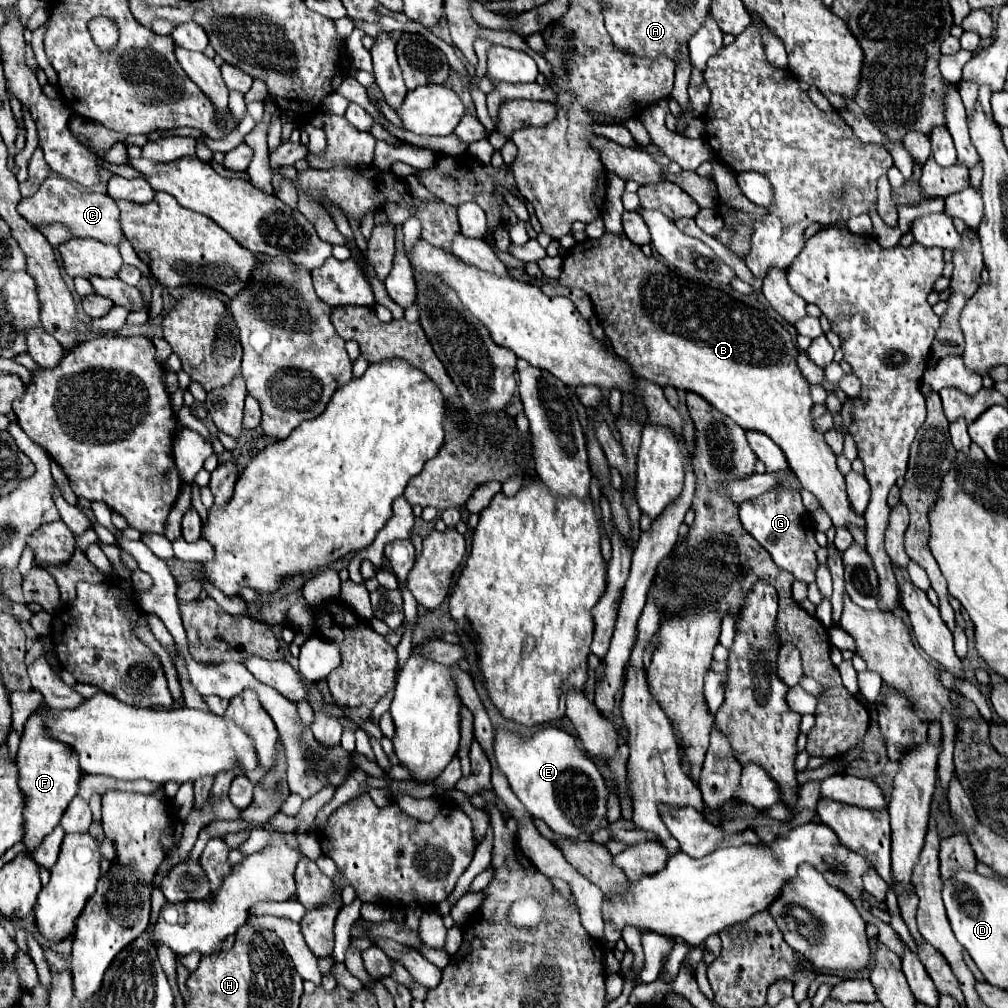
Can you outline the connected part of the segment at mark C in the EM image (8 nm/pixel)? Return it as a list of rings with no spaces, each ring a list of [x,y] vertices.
[[[53,175],[47,177],[47,183],[39,187],[35,197],[21,199],[17,211],[33,225],[45,227],[49,223],[65,225],[73,237],[93,237],[105,245],[119,245],[123,241],[123,231],[119,225],[119,209],[109,195],[103,193],[83,193],[71,181]]]

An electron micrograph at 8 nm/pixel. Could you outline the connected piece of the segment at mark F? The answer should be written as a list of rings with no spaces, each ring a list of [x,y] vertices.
[[[33,713],[27,723],[21,737],[21,745],[17,751],[17,785],[23,793],[23,845],[27,853],[31,855],[43,841],[45,835],[49,835],[57,825],[61,815],[65,813],[71,799],[77,795],[77,783],[79,775],[79,761],[75,751],[67,747],[65,743],[55,743],[55,739],[47,739],[43,735],[43,715]]]

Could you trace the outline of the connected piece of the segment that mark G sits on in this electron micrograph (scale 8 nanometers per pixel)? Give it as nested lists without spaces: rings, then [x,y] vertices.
[[[777,489],[763,497],[755,497],[749,501],[743,501],[739,505],[739,517],[745,527],[745,531],[759,541],[763,549],[767,549],[773,557],[773,561],[795,575],[797,581],[813,583],[815,571],[817,571],[817,541],[815,541],[815,525],[811,525],[811,515],[801,503],[799,491],[789,489]]]

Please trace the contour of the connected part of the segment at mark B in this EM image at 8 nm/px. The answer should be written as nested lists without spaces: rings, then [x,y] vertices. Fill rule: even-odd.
[[[603,233],[601,239],[585,239],[583,243],[567,249],[559,285],[579,287],[591,297],[595,315],[613,351],[633,367],[637,377],[661,387],[673,385],[675,389],[695,391],[743,429],[763,431],[785,453],[789,467],[801,481],[801,487],[811,491],[821,507],[829,513],[833,527],[855,525],[865,529],[863,515],[857,515],[847,499],[845,479],[837,469],[835,453],[829,449],[823,435],[813,429],[813,401],[809,395],[809,383],[797,369],[797,347],[781,323],[771,319],[765,311],[753,309],[737,299],[731,301],[731,295],[719,289],[715,291],[699,281],[679,277],[655,257],[645,257],[641,249],[625,235],[615,233]]]

